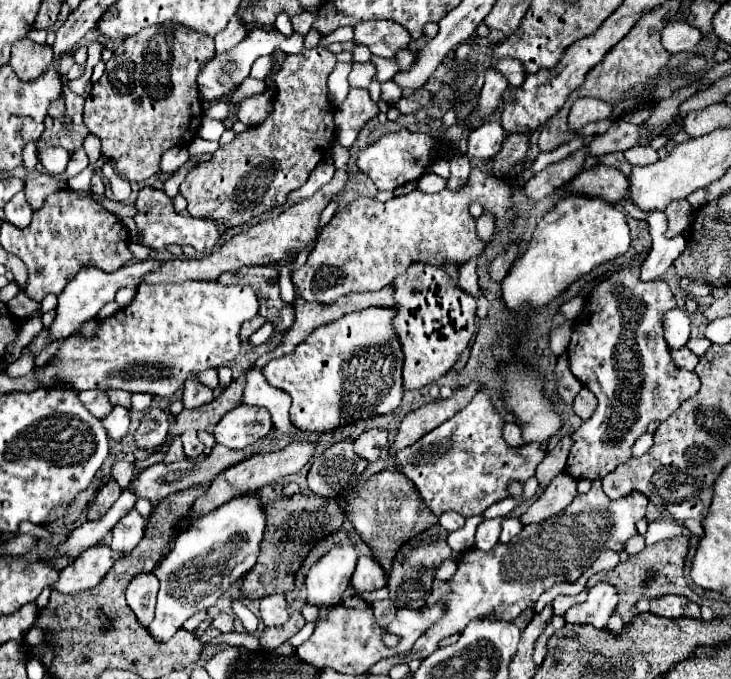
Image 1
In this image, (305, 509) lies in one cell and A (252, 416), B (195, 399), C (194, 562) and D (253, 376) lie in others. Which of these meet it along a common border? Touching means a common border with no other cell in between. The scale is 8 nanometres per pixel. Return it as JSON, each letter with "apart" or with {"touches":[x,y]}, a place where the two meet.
{"A":"apart","B":"apart","C":{"touches":[260,541]},"D":"apart"}

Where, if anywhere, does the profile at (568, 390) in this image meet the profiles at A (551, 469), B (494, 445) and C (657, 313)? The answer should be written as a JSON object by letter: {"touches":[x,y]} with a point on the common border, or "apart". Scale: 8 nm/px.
{"A":"apart","B":"apart","C":{"touches":[571,370]}}

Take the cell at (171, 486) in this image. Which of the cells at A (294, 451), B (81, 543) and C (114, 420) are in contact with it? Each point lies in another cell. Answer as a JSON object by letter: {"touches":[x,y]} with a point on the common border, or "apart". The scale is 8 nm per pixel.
{"A":{"touches":[230,467]},"B":{"touches":[133,492]},"C":"apart"}

